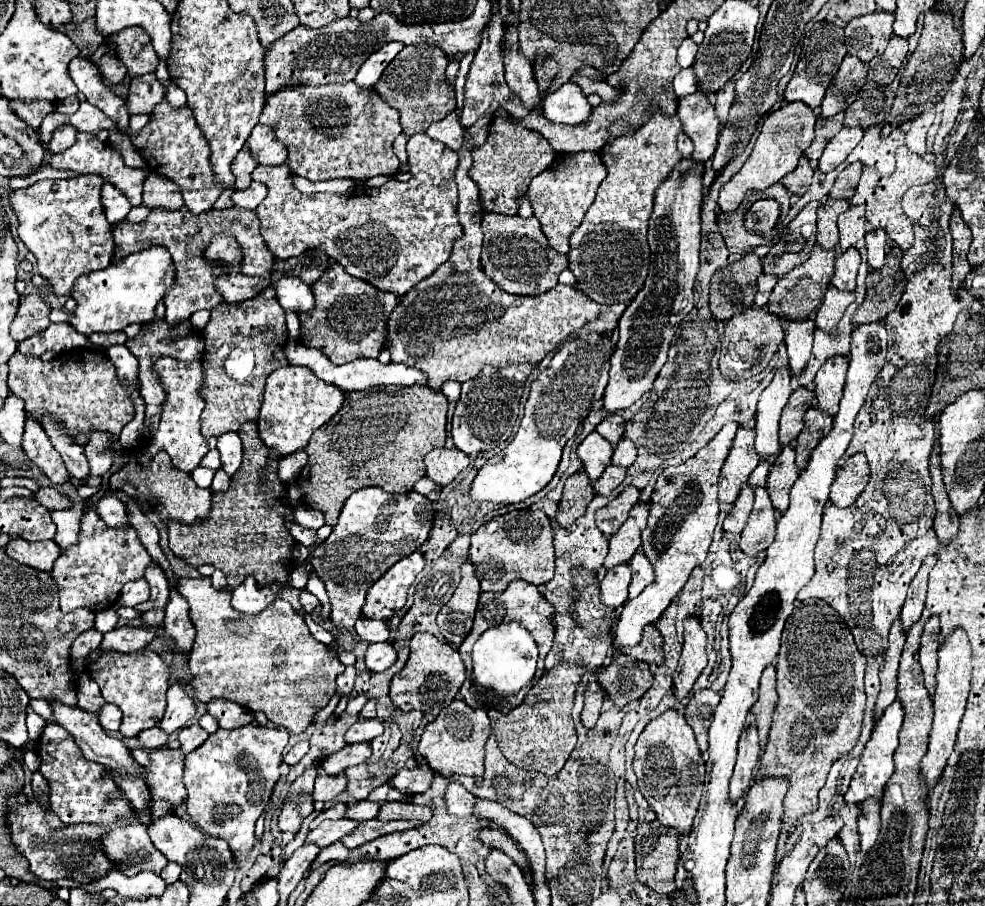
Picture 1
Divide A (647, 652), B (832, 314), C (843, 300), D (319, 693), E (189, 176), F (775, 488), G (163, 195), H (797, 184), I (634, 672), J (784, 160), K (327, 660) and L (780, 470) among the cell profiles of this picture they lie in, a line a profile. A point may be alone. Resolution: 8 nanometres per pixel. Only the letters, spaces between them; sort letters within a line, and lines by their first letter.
A
B C
D K
E
F L
G
H
I
J

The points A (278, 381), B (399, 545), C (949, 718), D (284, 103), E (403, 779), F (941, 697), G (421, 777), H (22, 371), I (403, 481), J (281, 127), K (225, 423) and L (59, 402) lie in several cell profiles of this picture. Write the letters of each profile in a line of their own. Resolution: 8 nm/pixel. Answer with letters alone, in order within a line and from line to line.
A
B
C F
D J
E G
H L
I
K

